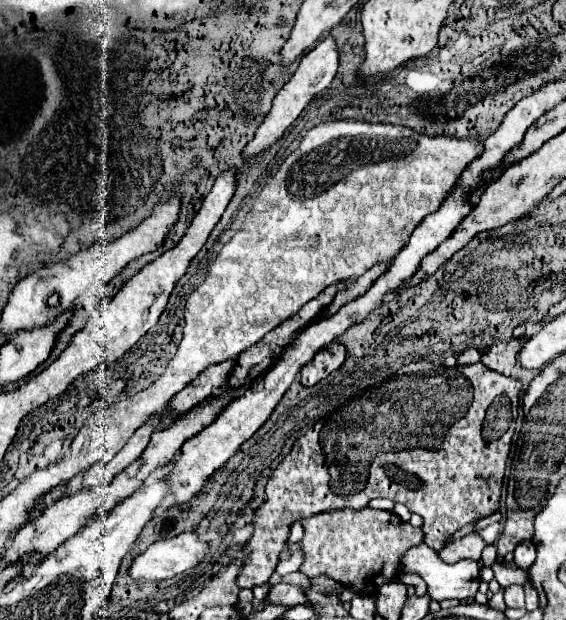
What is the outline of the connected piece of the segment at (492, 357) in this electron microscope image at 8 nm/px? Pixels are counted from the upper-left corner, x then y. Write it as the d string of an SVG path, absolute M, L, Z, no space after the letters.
M526 337L522 339L512 339L508 343L496 343L484 357L482 363L502 375L510 375L512 367L516 365L516 353L520 351L520 345L526 341Z

